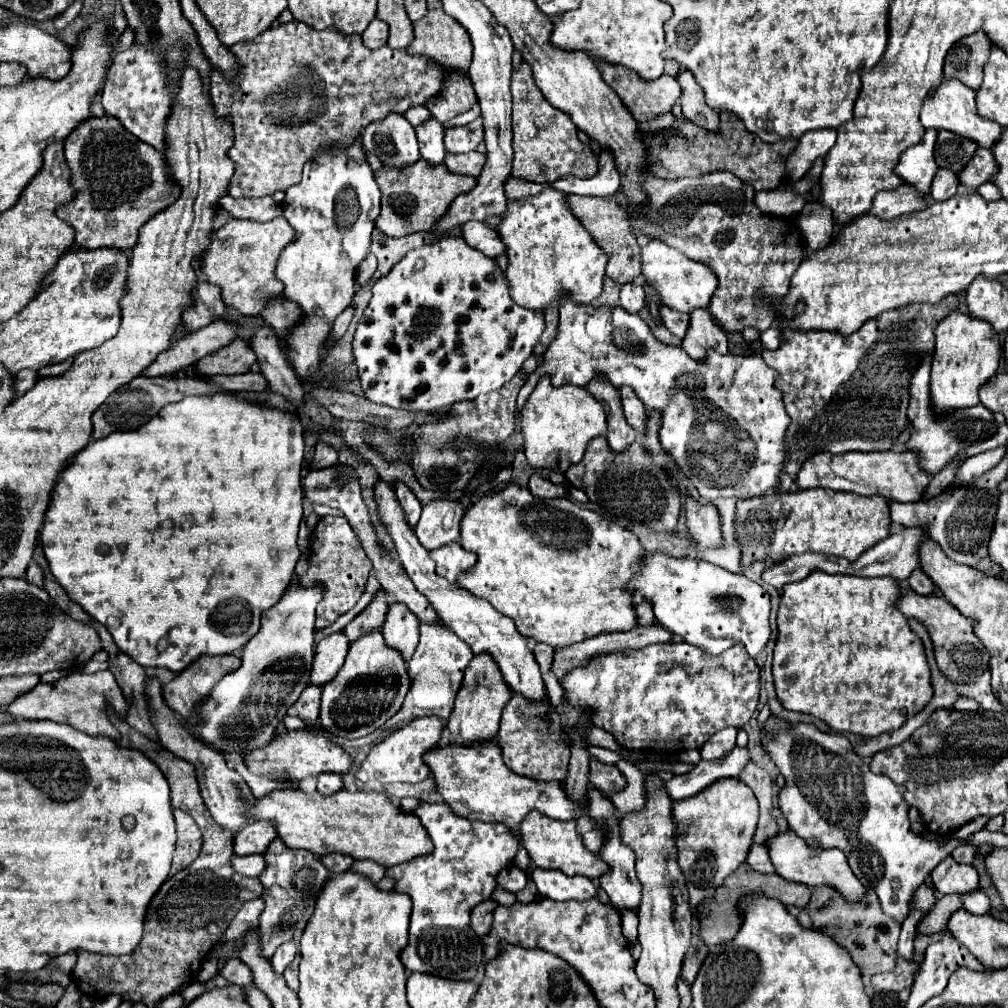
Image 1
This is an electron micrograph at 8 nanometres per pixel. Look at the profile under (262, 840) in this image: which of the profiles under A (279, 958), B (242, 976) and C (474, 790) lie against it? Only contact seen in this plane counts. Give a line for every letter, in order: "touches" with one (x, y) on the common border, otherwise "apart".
A: apart
B: apart
C: apart

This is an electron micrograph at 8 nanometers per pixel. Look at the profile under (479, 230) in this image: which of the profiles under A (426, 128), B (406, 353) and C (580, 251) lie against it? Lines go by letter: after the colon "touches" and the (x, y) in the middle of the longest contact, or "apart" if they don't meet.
A: apart
B: touches (477, 248)
C: touches (502, 240)

